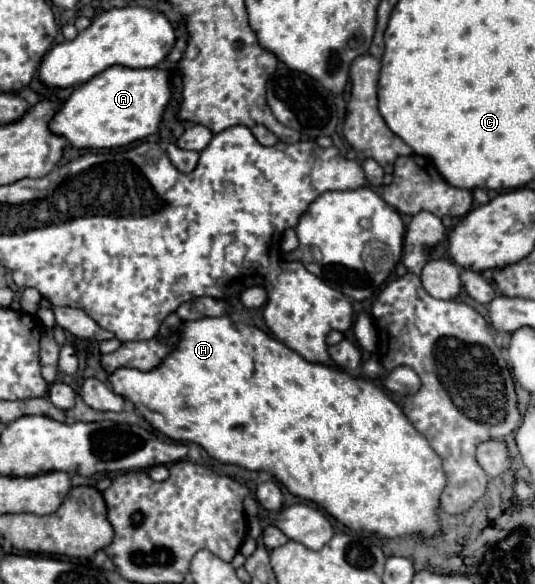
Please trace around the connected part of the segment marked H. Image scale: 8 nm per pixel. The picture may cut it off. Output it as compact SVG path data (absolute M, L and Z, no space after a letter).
M219 315L219 317L203 317L197 321L185 321L179 327L179 341L177 347L161 361L157 367L151 371L139 371L139 369L129 369L129 367L119 367L107 377L109 385L117 395L129 399L135 409L143 413L143 417L163 435L175 439L175 441L193 441L199 443L213 459L221 463L235 463L245 469L253 471L269 471L273 473L293 495L309 499L317 505L321 505L327 513L331 513L337 521L347 525L349 529L355 531L371 531L379 533L383 537L401 537L401 535L411 535L411 533L421 533L425 537L437 535L439 533L439 517L437 517L437 507L439 507L439 495L445 487L445 471L441 465L439 455L431 449L429 441L409 423L397 401L387 395L383 389L379 391L377 385L367 379L367 377L351 377L349 373L341 369L333 369L331 365L325 363L309 363L305 361L299 353L289 349L285 343L279 339L267 335L259 327L243 325L231 321L229 315Z

